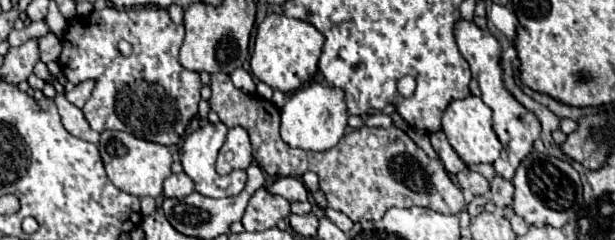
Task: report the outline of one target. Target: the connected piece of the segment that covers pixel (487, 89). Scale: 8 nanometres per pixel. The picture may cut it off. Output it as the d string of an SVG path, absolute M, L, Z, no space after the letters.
M458 19L454 25L454 35L456 35L456 43L460 53L464 55L464 59L468 61L470 69L472 69L472 77L480 83L482 89L482 101L494 111L494 131L498 135L498 139L502 141L504 149L498 161L494 161L494 169L496 175L504 177L504 179L512 179L516 167L520 165L520 161L532 151L534 141L540 137L540 123L538 119L524 109L506 89L502 83L502 69L500 69L500 43L490 35L488 29L480 29L474 21L466 21L466 19Z

